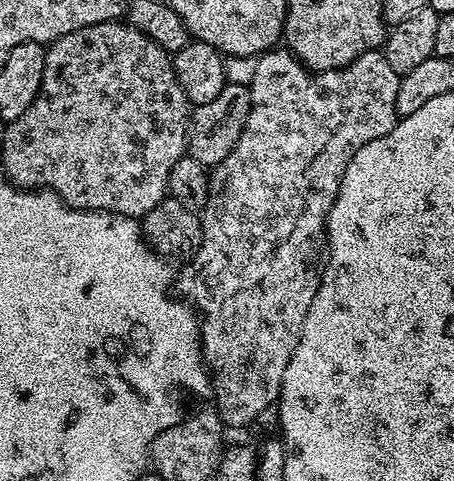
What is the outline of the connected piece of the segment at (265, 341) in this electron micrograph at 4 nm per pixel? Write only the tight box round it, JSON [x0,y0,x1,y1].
[174,50,400,429]

